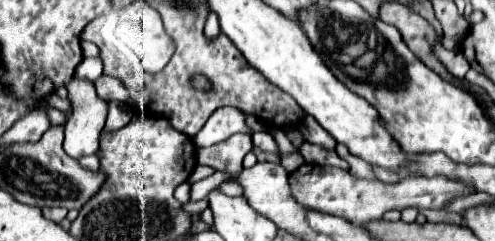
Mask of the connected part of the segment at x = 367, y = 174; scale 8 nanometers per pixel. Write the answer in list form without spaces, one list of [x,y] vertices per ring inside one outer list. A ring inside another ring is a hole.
[[[342,144],[336,146],[336,152],[338,152],[340,158],[344,158],[344,160],[350,164],[350,174],[352,174],[352,176],[356,176],[356,178],[364,178],[364,180],[372,180],[372,178],[376,178],[374,172],[372,172],[372,166],[370,166],[368,162],[364,162],[364,160],[352,156]]]

